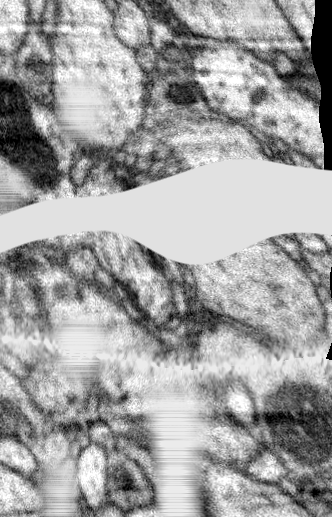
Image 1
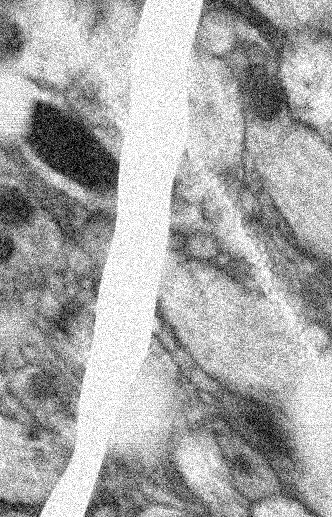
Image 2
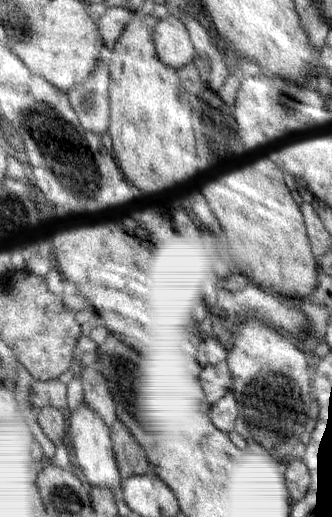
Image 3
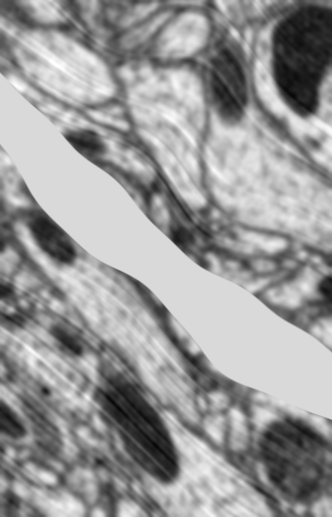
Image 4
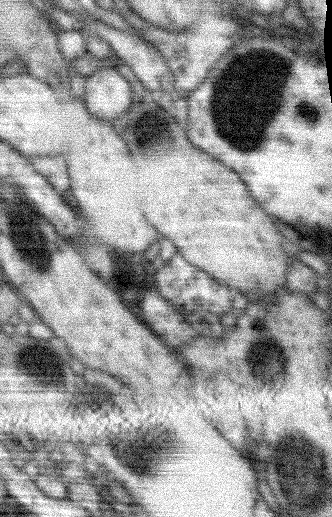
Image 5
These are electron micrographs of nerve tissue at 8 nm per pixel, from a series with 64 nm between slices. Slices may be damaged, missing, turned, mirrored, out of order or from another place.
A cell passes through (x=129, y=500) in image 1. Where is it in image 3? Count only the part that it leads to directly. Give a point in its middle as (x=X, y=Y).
(x=129, y=459)

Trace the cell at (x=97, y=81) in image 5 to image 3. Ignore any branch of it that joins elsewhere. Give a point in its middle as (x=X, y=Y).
(x=173, y=45)

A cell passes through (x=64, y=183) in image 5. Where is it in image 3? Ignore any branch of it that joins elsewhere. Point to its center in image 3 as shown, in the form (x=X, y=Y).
(x=90, y=102)

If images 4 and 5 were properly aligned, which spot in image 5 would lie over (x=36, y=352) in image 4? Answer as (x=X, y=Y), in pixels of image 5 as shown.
(x=19, y=381)

